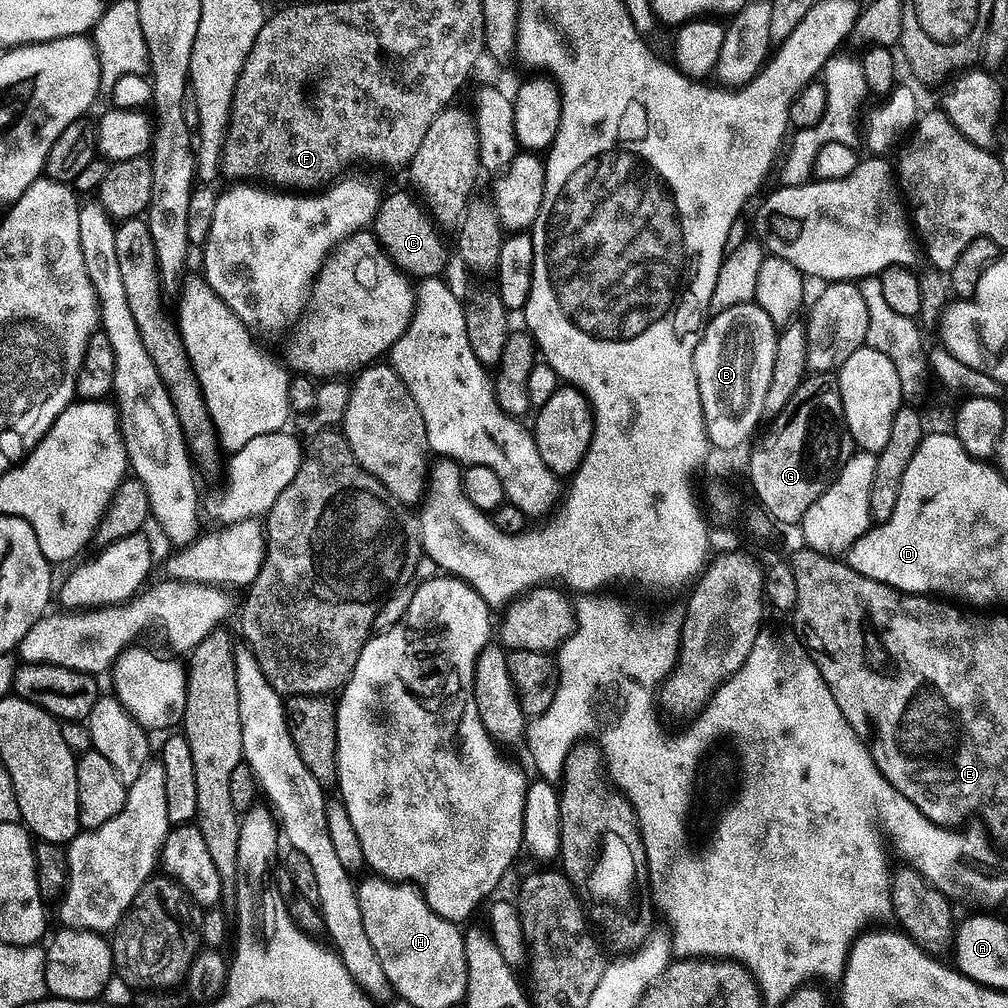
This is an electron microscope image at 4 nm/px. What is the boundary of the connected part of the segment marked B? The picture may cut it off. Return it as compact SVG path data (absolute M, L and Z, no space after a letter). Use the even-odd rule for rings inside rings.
M755 302L719 313L705 328L696 351L696 373L702 396L732 396L732 400L744 396L746 402L742 400L740 418L763 421L766 396L774 378L777 339L778 325Z

